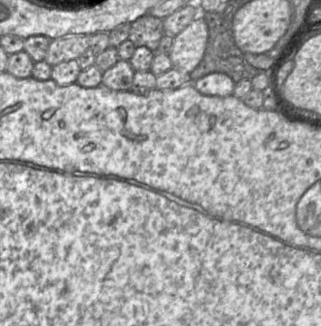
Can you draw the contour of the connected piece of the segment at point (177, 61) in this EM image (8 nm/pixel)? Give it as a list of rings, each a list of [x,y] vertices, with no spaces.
[[[200,13],[181,32],[173,37],[169,57],[173,68],[191,73],[203,58],[209,28]]]

